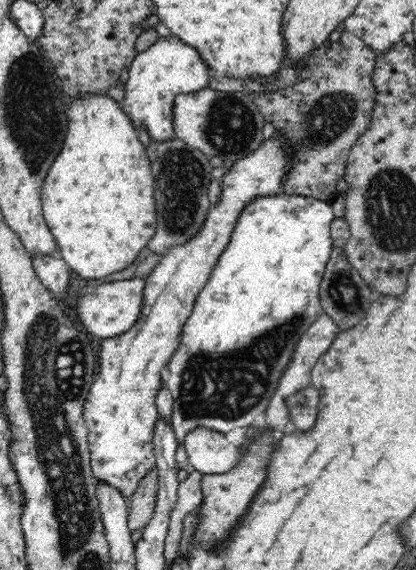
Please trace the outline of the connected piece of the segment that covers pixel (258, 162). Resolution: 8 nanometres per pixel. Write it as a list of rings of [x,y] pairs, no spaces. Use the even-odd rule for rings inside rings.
[[[276,133],[258,150],[232,163],[221,182],[220,200],[208,212],[202,228],[184,244],[168,248],[147,276],[142,312],[136,324],[128,332],[101,342],[100,367],[83,404],[91,469],[97,482],[113,486],[127,500],[156,464],[153,434],[159,414],[155,398],[162,386],[166,363],[176,354],[182,327],[198,293],[208,282],[245,205],[258,196],[279,194],[288,176],[288,165],[289,158]]]

